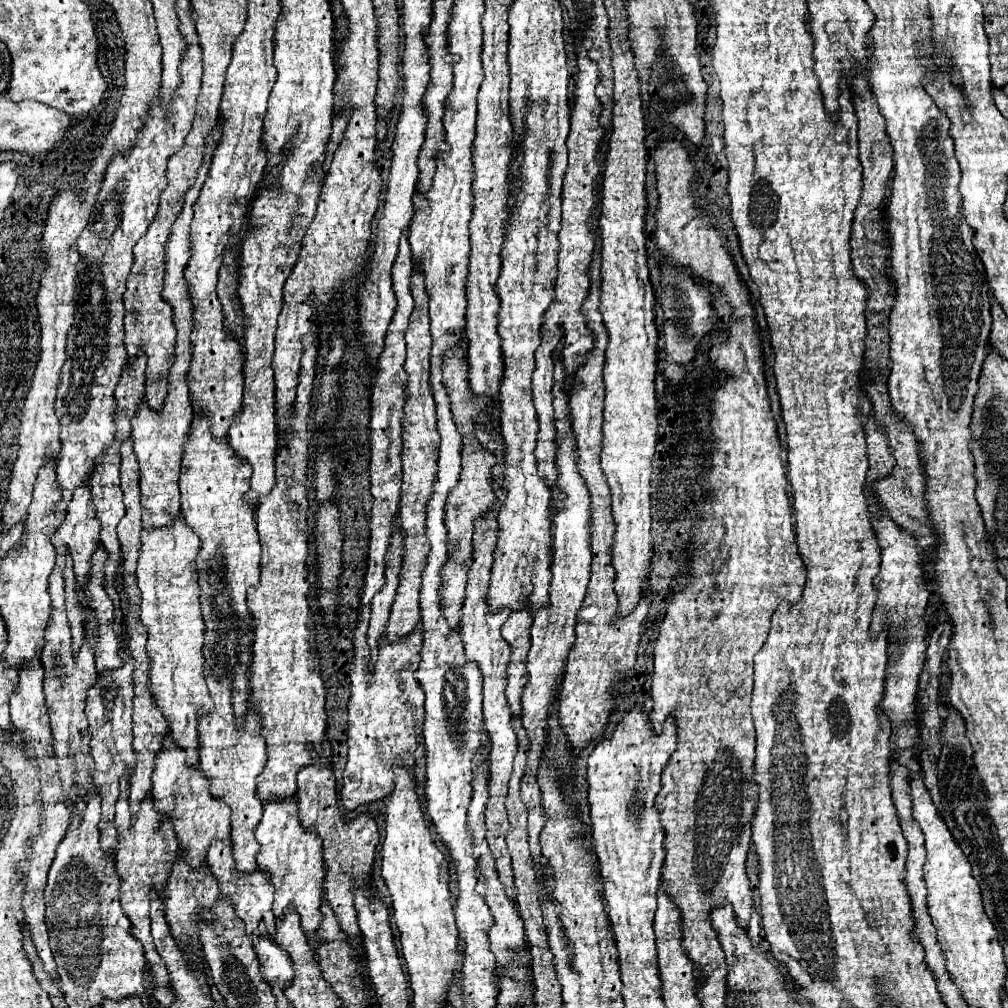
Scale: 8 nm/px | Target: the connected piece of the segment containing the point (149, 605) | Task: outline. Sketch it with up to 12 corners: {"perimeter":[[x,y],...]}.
{"perimeter":[[142,530],[150,690],[198,762],[204,620],[198,536]]}

